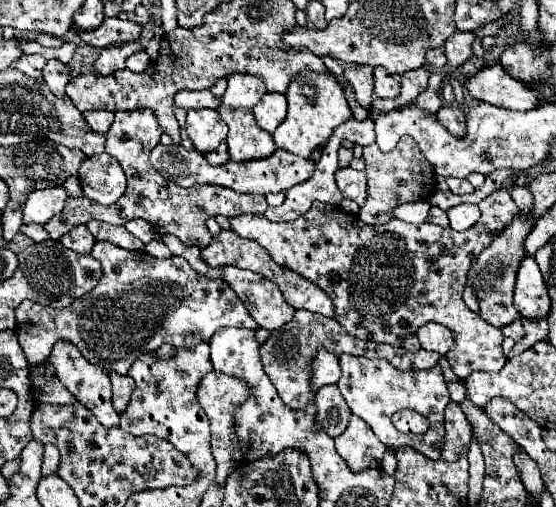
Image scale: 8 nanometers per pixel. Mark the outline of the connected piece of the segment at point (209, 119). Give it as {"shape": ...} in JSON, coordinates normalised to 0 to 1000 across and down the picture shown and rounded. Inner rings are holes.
{"shape":[[[340,217],[333,252],[347,288],[362,304],[383,300],[408,268],[408,245],[397,237],[390,217]]]}

